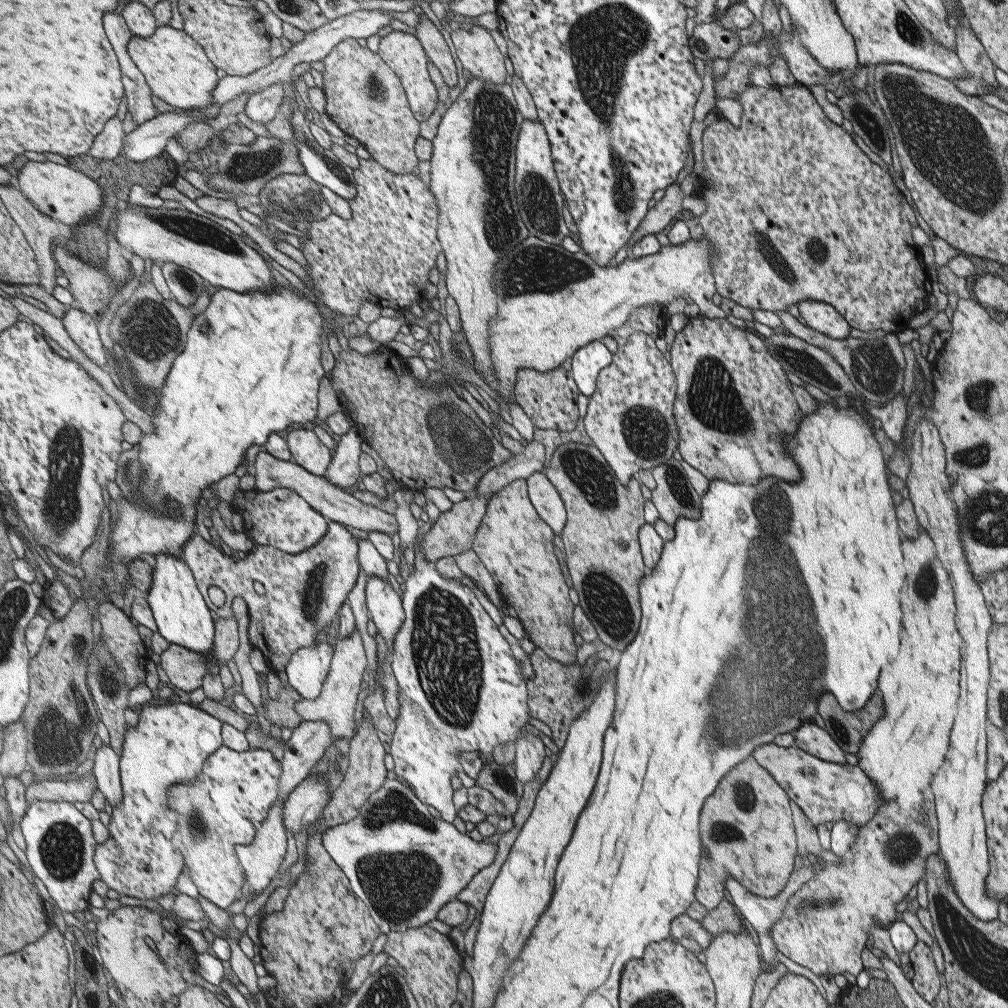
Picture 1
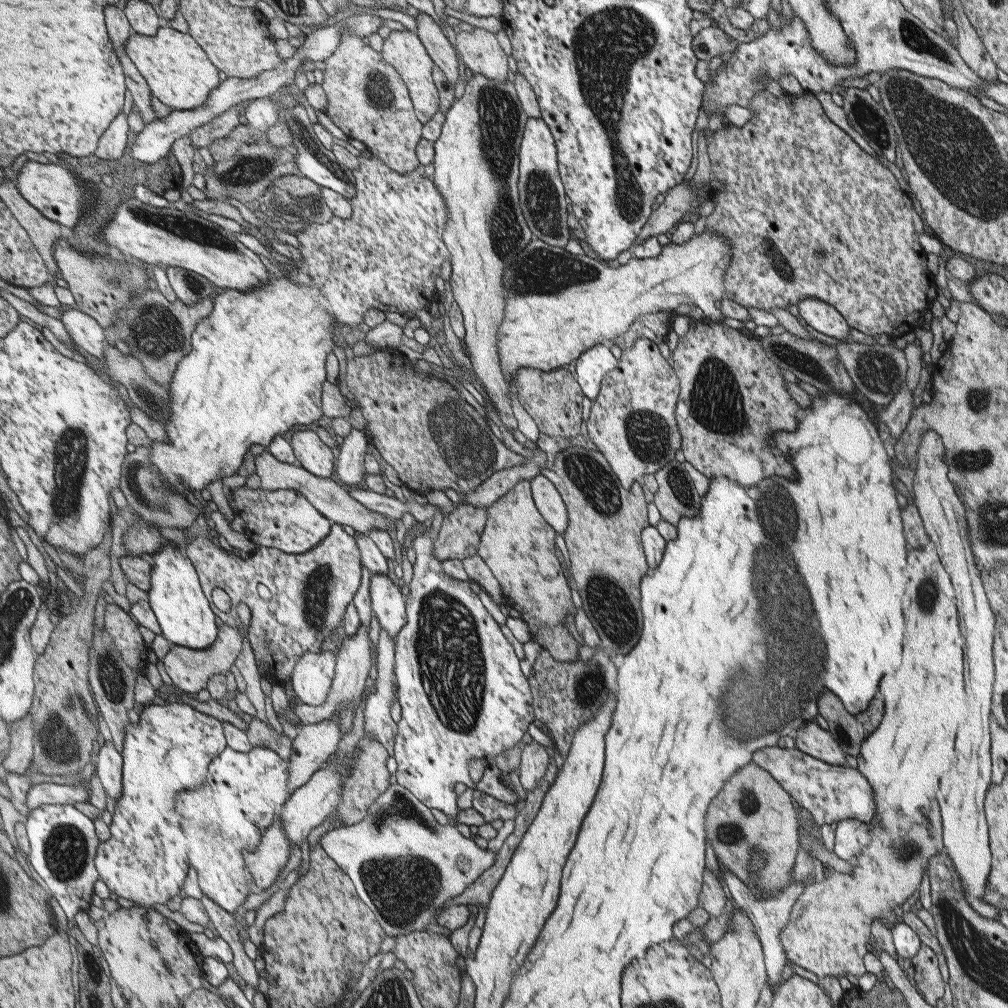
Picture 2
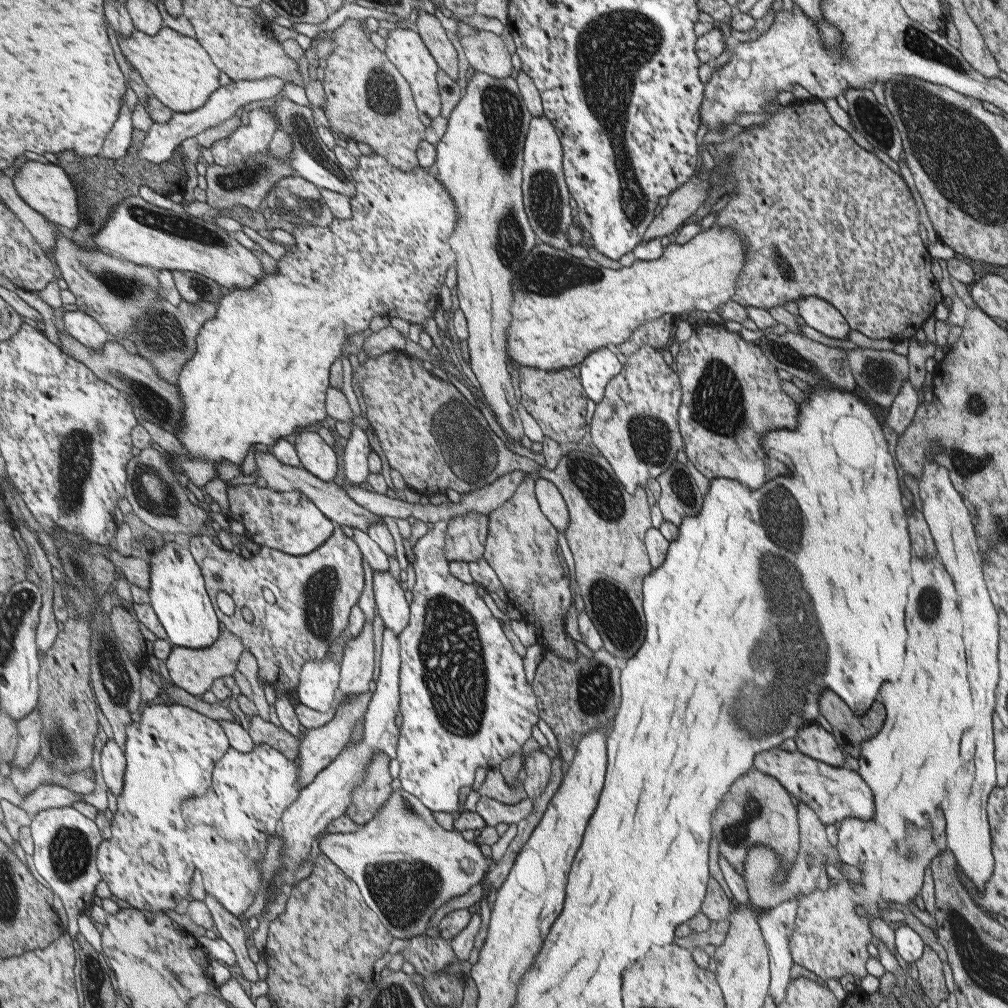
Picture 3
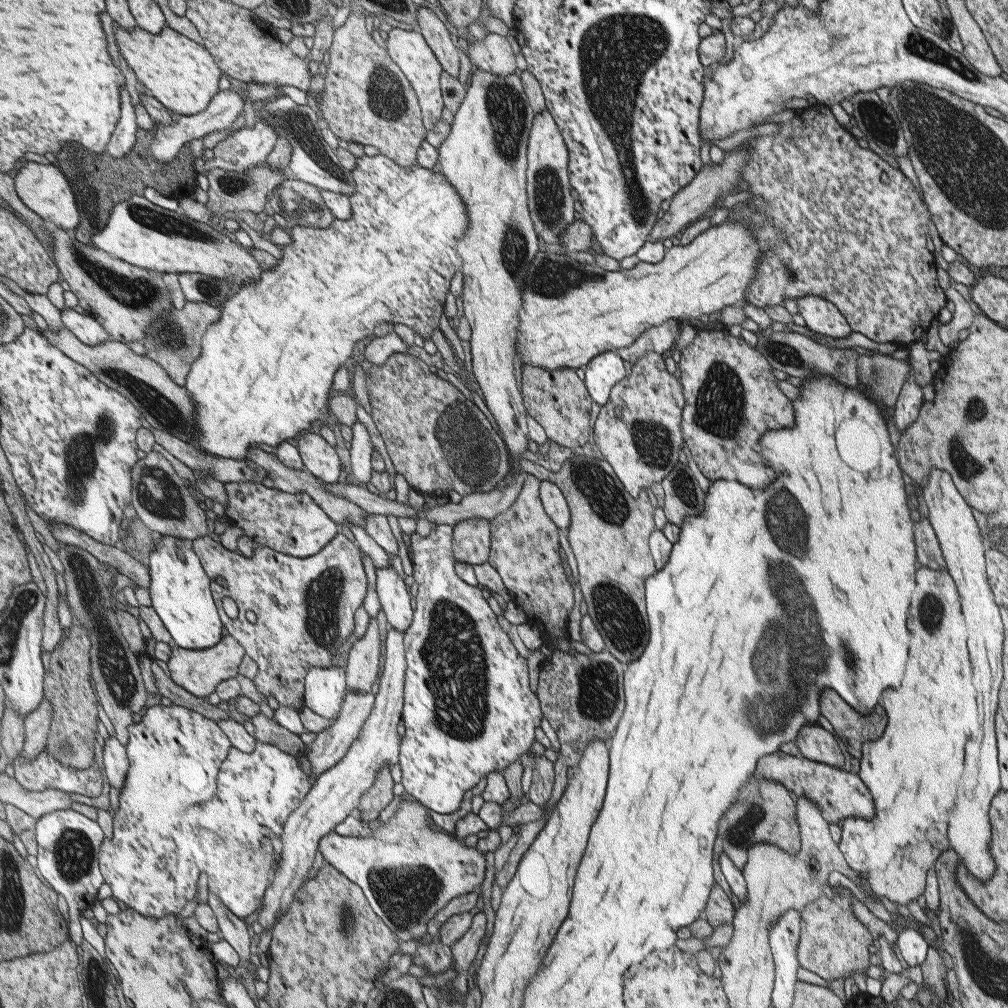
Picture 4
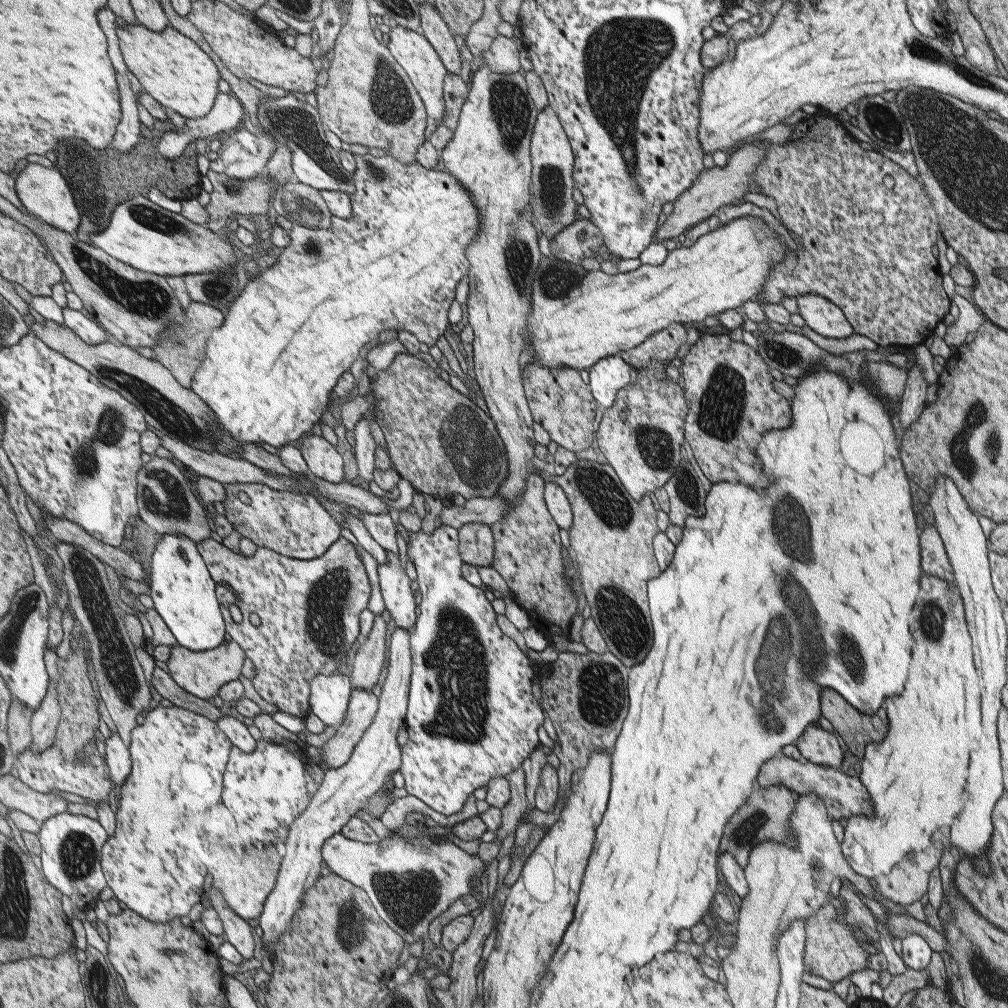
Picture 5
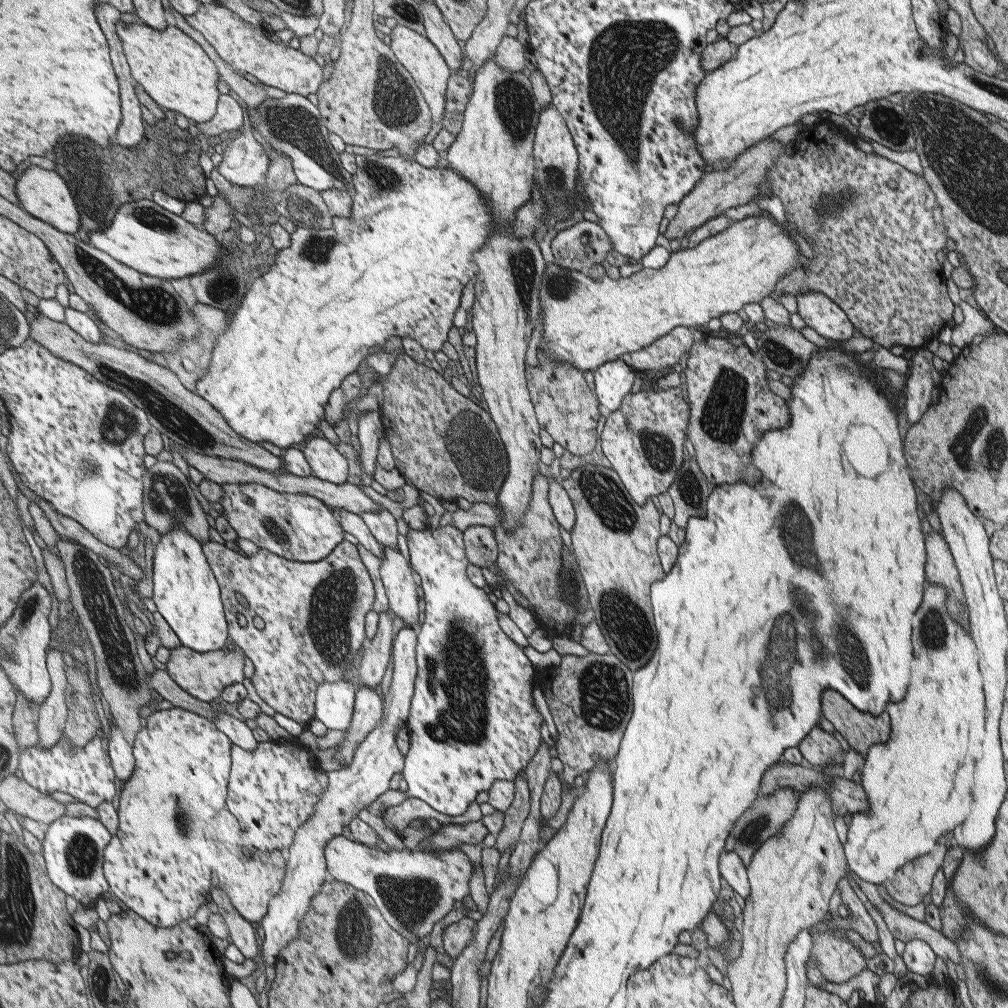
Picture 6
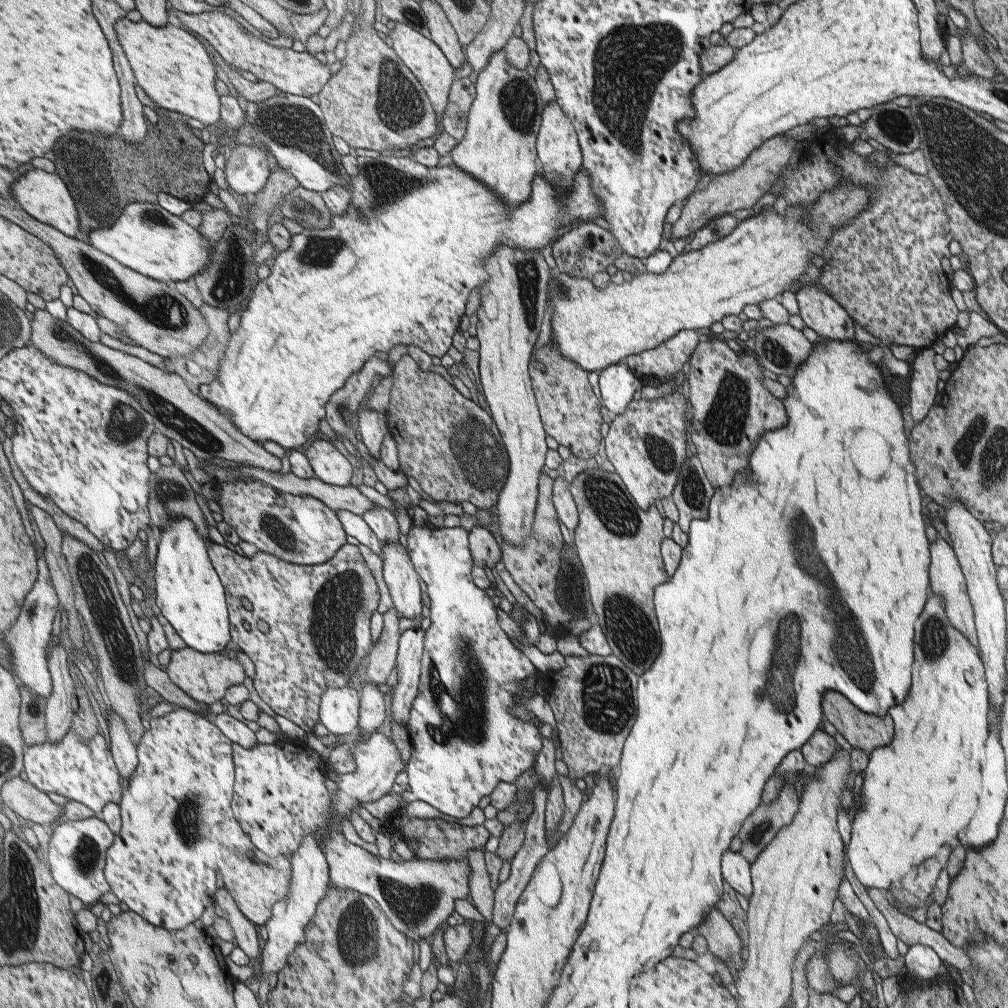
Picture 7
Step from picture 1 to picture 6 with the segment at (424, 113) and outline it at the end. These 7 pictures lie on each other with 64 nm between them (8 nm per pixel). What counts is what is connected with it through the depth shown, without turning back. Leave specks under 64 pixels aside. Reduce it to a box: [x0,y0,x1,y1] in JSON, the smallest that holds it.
[389,25,453,145]

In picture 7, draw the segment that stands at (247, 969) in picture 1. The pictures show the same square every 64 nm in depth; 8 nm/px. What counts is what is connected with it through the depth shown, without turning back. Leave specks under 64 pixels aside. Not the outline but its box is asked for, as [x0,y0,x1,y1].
[216,890,263,959]

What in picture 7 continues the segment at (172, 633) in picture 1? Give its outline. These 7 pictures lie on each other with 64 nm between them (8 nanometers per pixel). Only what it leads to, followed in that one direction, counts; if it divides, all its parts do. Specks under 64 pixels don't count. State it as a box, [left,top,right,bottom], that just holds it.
[157,517,233,653]

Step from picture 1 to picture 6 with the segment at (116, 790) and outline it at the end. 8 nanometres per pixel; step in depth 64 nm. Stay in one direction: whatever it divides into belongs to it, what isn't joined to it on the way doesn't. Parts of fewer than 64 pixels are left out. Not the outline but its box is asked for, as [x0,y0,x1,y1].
[109,722,138,781]

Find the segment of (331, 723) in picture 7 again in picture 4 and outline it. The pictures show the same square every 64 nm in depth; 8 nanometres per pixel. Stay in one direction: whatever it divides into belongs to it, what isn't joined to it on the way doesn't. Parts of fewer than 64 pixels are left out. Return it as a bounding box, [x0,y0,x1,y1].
[306,662,350,717]

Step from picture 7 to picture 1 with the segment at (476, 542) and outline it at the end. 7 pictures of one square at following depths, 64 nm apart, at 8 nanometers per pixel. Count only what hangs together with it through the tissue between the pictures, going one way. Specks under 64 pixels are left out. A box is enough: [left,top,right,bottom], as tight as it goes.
[421,493,489,563]

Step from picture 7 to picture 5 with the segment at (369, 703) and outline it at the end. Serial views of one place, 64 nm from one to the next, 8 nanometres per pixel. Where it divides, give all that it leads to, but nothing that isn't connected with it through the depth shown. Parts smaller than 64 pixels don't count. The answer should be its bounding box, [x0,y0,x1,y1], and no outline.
[323,689,379,770]

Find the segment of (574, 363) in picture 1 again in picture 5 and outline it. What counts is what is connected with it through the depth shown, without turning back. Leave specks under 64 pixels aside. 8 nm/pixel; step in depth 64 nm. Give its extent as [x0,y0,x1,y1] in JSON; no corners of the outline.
[585,354,636,408]

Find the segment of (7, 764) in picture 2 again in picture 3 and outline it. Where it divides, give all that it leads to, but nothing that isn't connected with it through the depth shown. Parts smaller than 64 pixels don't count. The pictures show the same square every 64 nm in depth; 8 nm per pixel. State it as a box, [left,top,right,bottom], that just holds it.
[10,710,44,768]

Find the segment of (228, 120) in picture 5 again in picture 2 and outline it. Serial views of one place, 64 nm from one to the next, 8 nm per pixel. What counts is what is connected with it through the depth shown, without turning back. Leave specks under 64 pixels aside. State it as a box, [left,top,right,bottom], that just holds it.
[132,14,386,163]

